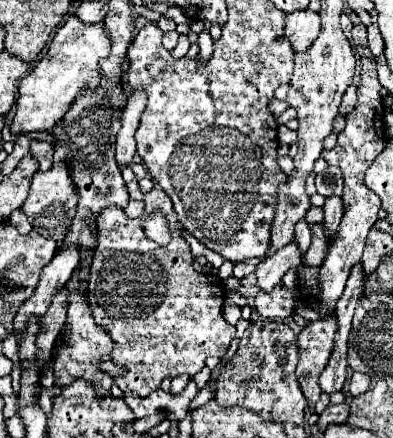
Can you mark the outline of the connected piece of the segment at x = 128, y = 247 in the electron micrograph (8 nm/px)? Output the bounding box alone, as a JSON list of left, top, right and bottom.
[89,183,235,397]

